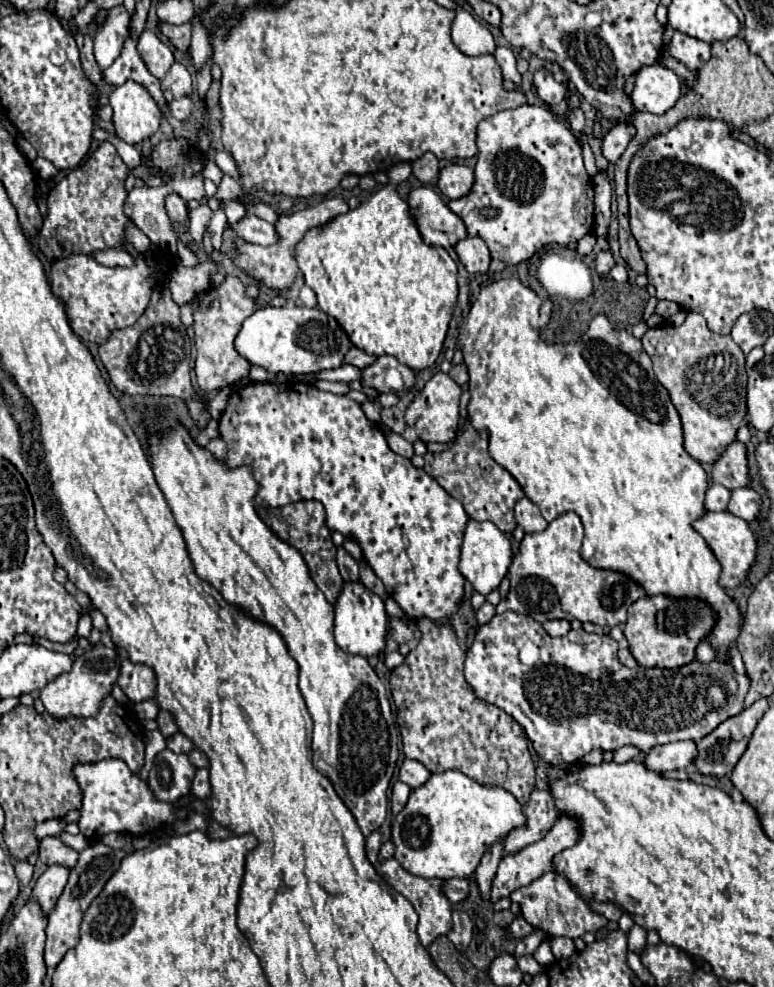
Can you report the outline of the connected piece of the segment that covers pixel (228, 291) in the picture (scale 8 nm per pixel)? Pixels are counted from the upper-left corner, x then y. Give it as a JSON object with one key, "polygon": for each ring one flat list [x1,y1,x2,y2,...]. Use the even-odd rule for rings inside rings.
{"polygon":[[226,275,224,283,216,289,210,289,208,295,202,299,200,307,194,311,194,331,196,331,196,363,194,363,194,373,196,381,202,391,212,393,222,387,234,385,238,379,248,375,250,363,244,361,236,349,234,349,234,337,240,331,242,323,246,317,250,317,256,311,254,301,246,297,246,287,242,285,240,279],[214,297,214,301,208,303,208,299]]}

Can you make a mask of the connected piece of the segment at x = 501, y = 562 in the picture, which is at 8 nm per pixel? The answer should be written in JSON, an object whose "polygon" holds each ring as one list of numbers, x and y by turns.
{"polygon":[[468,519,460,547,460,561,458,561,458,571,464,575,464,579,470,581,478,593,488,595,506,577,510,563,512,563,512,547,510,541,504,537,504,533,490,521]]}

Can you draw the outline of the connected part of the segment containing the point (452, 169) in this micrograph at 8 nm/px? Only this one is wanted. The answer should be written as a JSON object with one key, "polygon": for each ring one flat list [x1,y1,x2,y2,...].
{"polygon":[[446,165,440,169,438,177,438,189,448,197,448,199,460,199,470,193,474,185,474,171,466,165]]}

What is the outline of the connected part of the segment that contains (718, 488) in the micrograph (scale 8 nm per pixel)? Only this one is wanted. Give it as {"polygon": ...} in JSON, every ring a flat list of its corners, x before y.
{"polygon":[[710,483,706,493,706,509,708,511,726,511,730,501,730,491,718,483]]}

